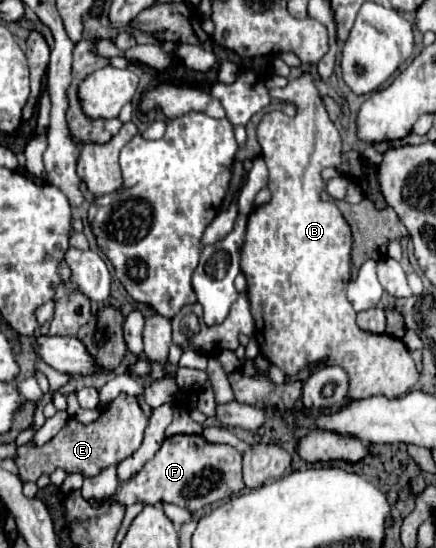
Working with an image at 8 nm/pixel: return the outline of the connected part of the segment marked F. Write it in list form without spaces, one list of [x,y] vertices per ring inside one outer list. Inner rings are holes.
[[[171,436],[135,476],[119,484],[111,500],[119,500],[125,506],[133,502],[157,504],[163,500],[195,512],[211,502],[233,498],[243,490],[245,482],[241,472],[241,456],[235,448],[227,444],[211,444],[203,440],[203,436]]]

